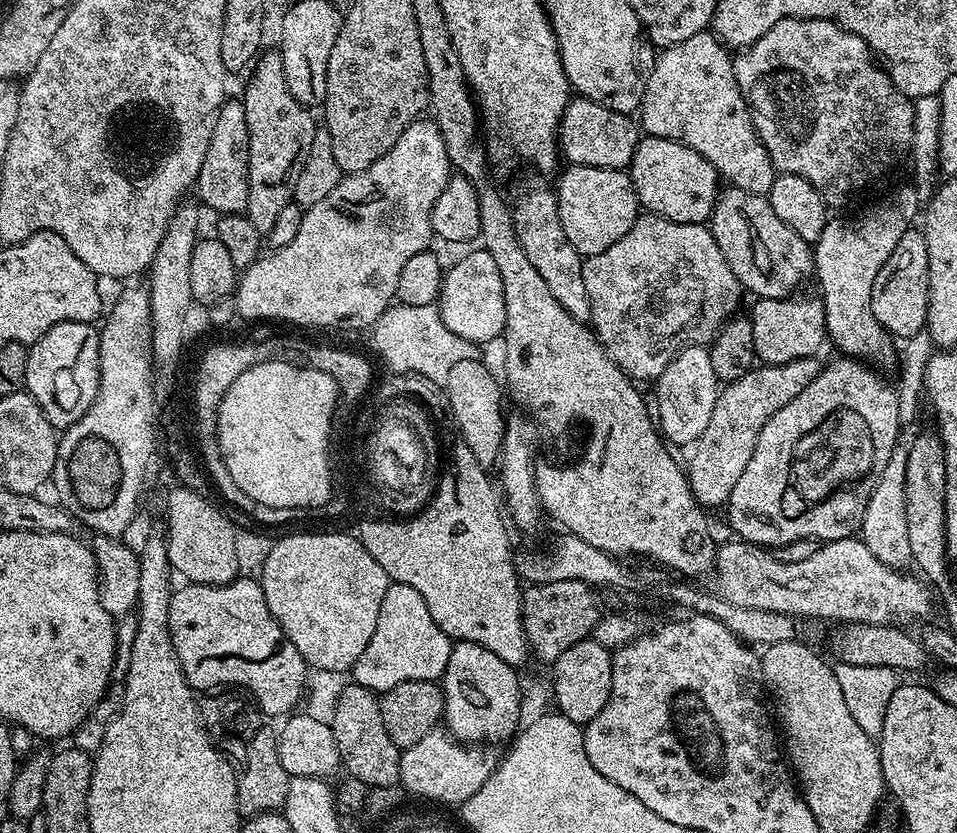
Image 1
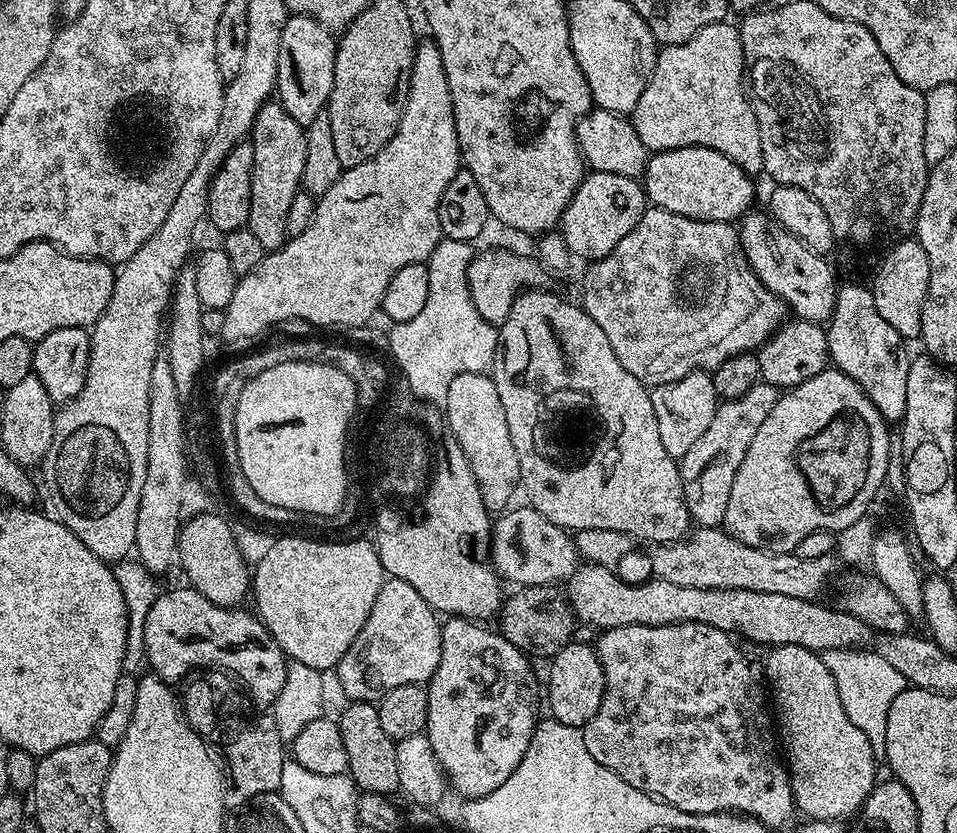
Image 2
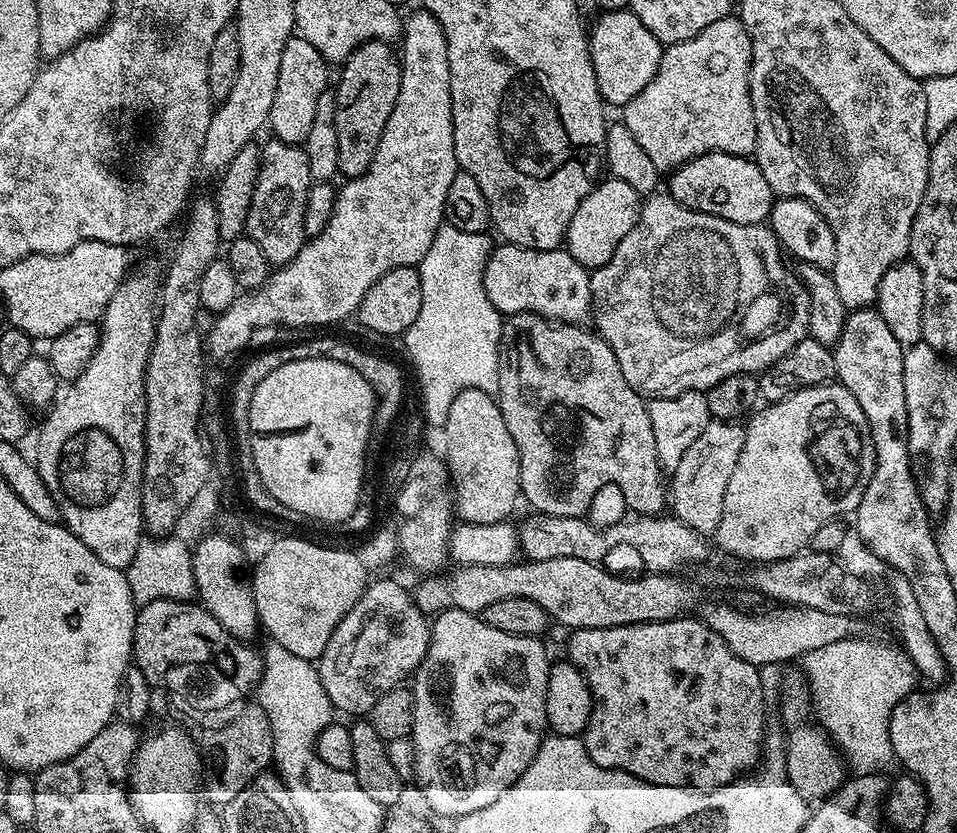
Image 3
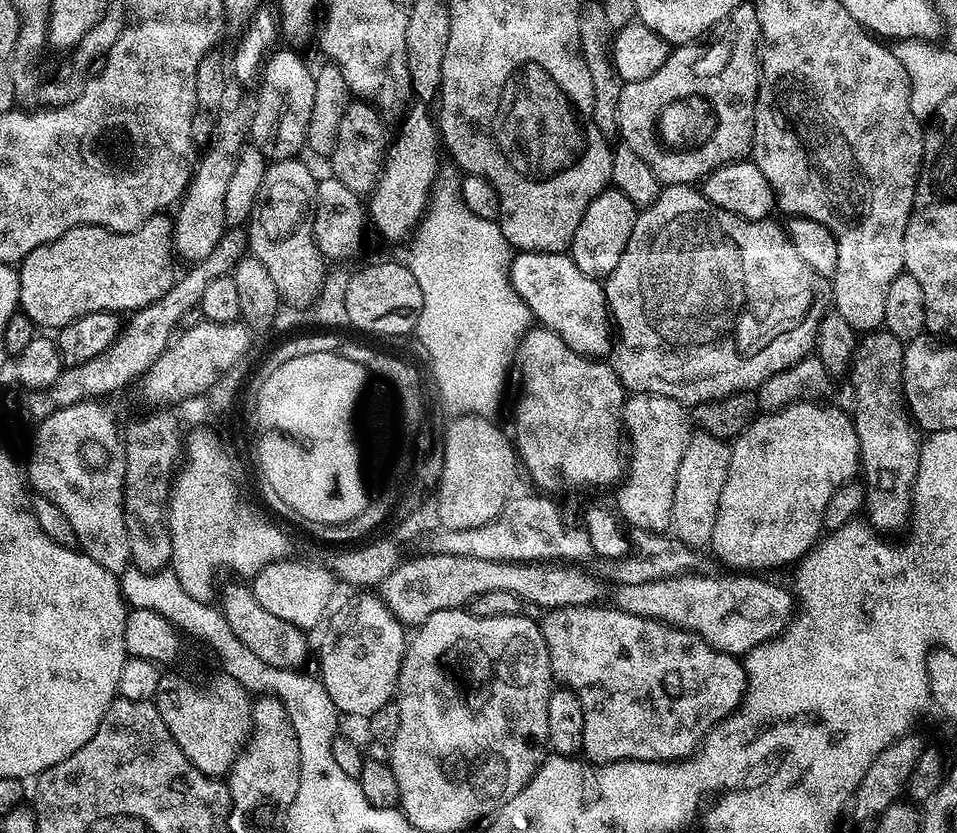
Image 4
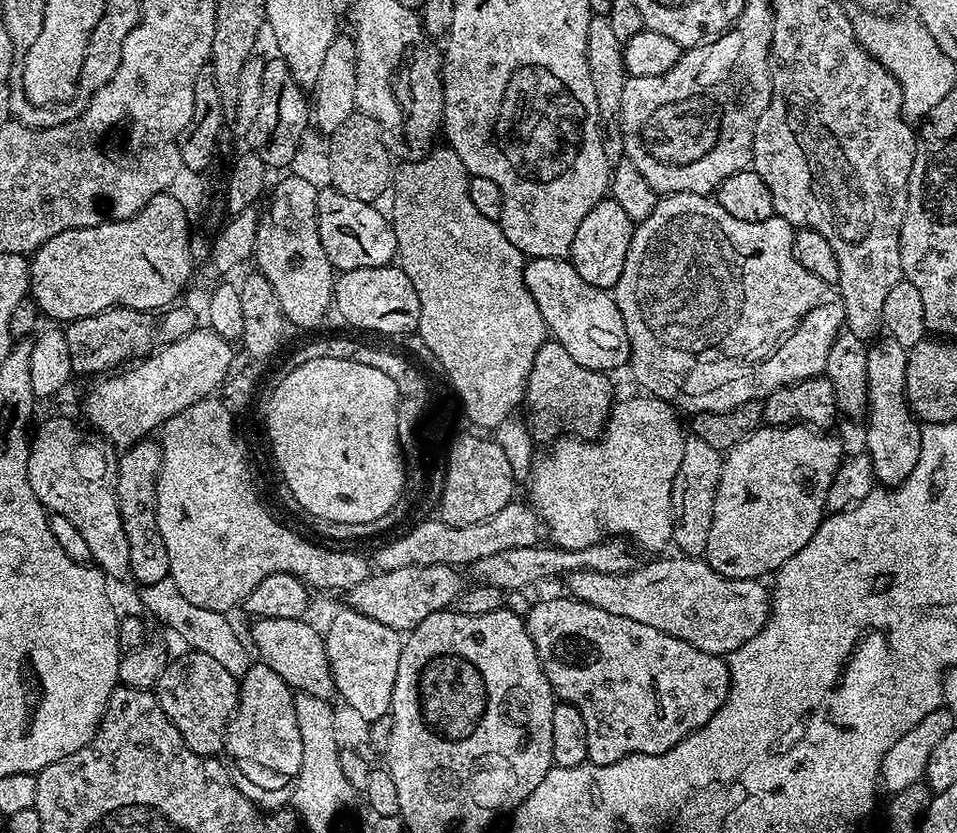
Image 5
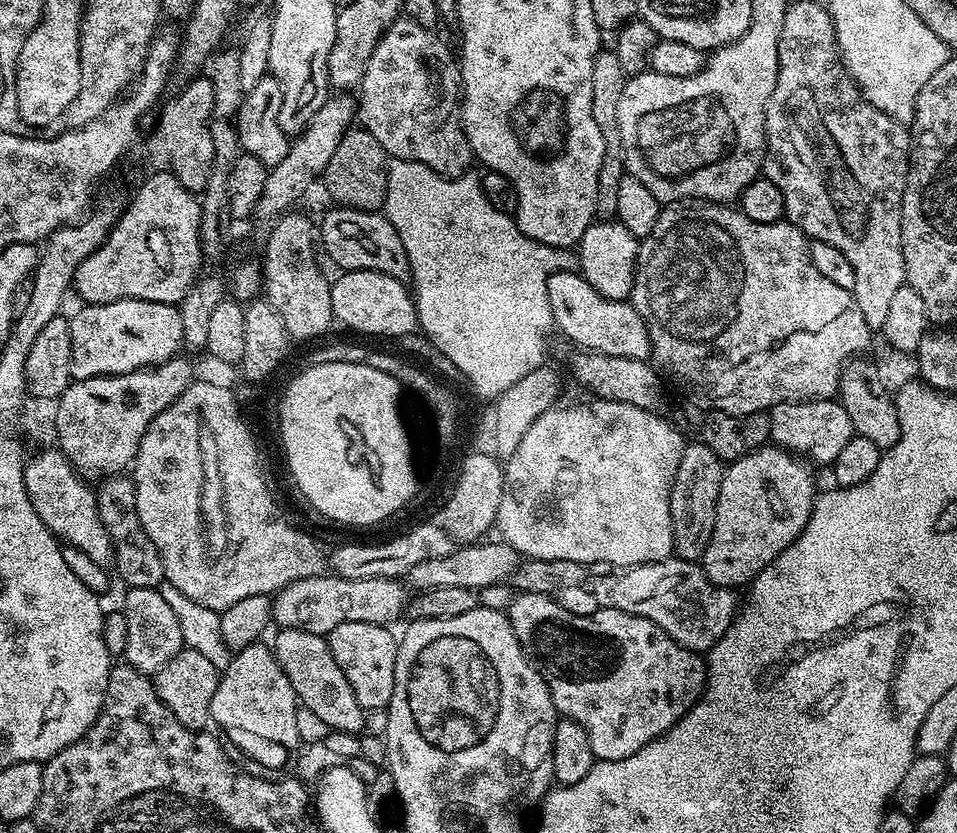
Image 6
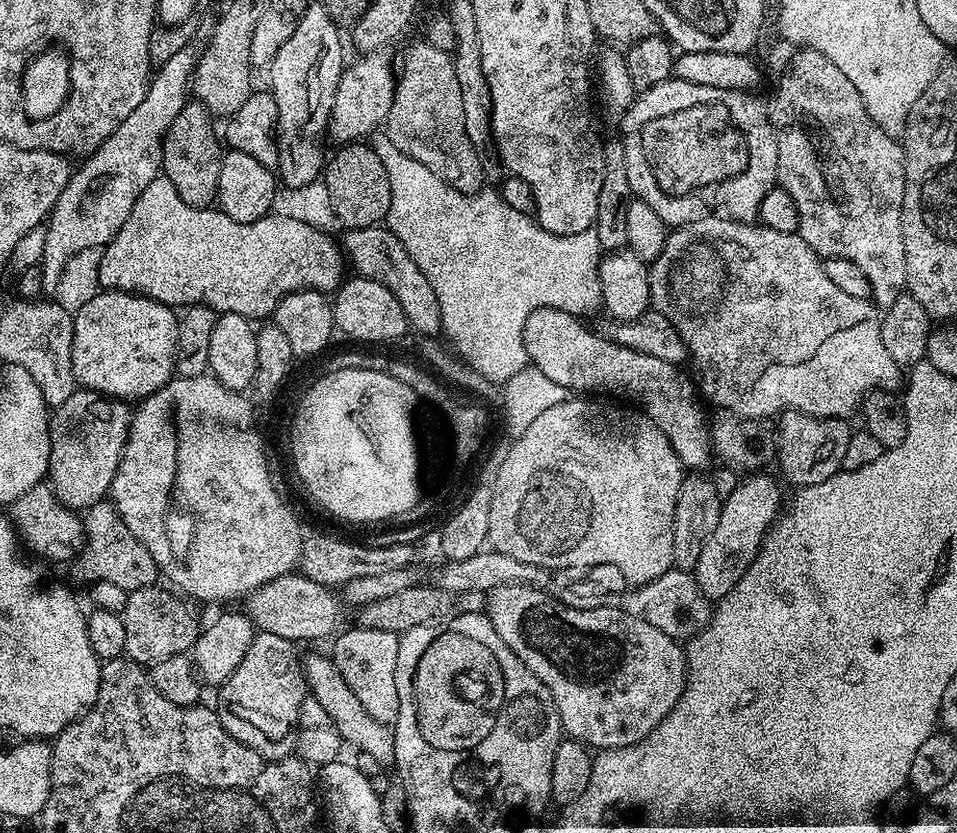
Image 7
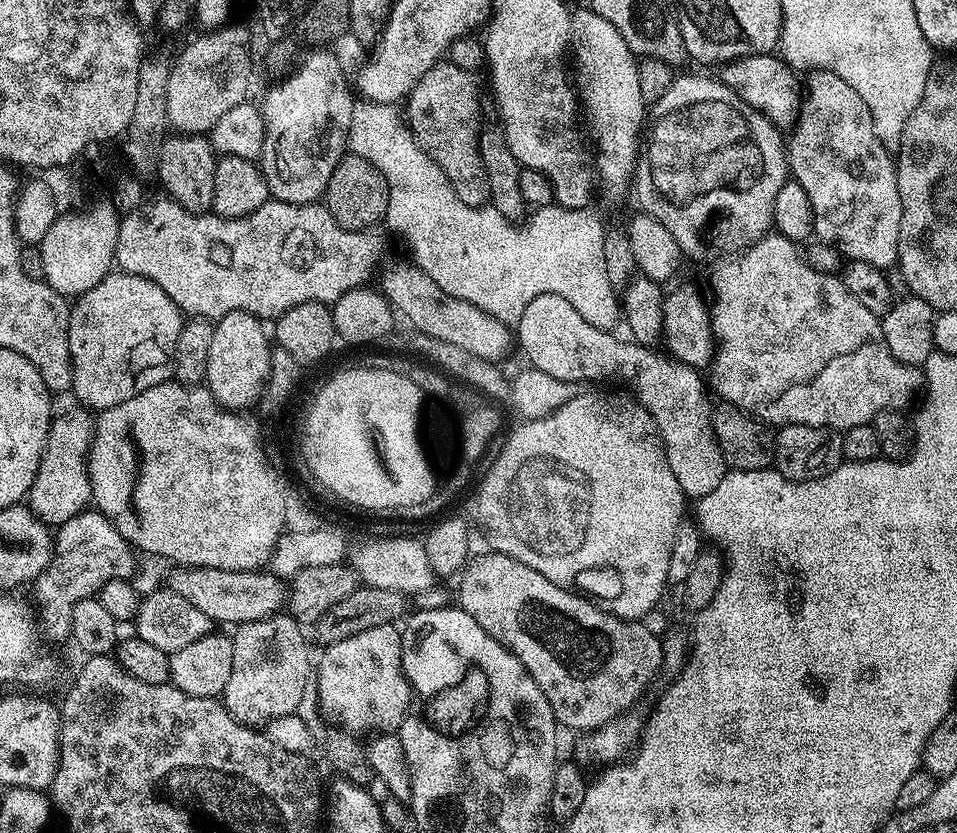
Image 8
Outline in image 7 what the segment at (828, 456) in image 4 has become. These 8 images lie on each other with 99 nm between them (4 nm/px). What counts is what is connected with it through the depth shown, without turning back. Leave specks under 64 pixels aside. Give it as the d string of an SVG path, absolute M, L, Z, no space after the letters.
M768 474L745 475L741 479L744 481L741 484L739 481L732 491L723 497L720 513L718 514L718 526L714 526L713 532L710 533L710 538L704 540L702 554L698 554L698 562L694 569L698 590L702 590L702 594L708 600L718 602L726 594L730 594L730 590L736 585L738 578L742 578L742 574L746 574L746 570L752 564L753 558L758 554L758 550L764 541L764 533L772 527L774 518L779 517L782 511L780 488L776 485L774 477L764 475Z

